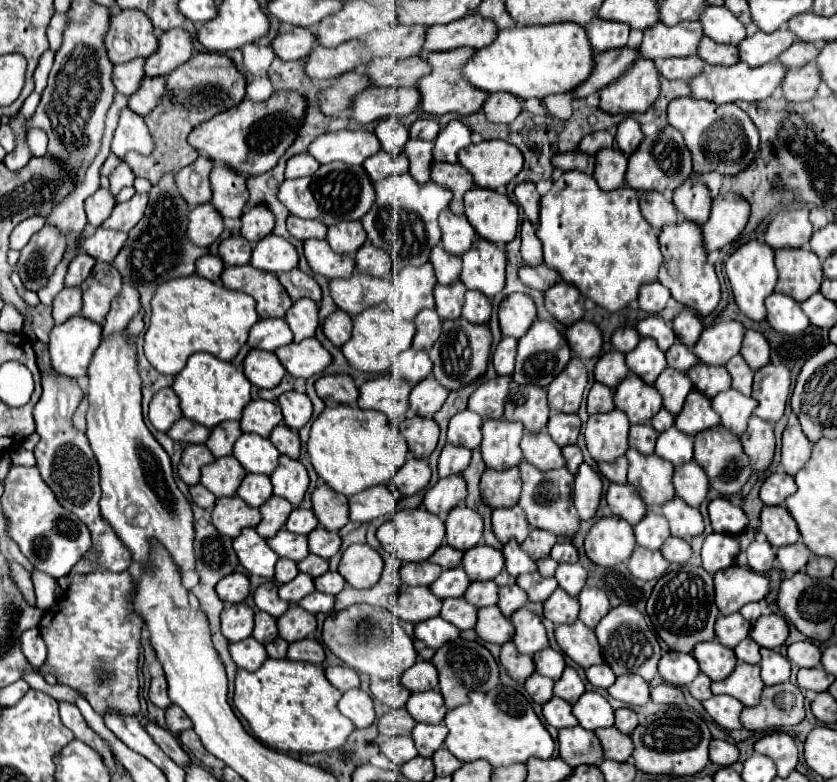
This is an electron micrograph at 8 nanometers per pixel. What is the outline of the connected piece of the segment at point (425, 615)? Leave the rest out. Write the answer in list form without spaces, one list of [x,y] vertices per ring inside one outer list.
[[[401,587],[391,611],[403,621],[419,623],[439,615],[441,599],[437,599],[429,587]]]

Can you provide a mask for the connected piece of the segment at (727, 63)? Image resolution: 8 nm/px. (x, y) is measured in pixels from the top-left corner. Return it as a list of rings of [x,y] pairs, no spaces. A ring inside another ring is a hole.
[[[705,37],[701,39],[701,47],[697,51],[697,55],[707,61],[709,65],[723,65],[723,67],[731,67],[735,63],[739,63],[739,49],[735,45],[723,45],[723,43],[715,43],[713,39]]]

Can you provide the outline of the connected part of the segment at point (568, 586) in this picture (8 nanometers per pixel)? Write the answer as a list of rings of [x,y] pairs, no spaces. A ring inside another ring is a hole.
[[[561,563],[555,571],[555,579],[559,581],[561,589],[565,589],[571,597],[577,597],[585,585],[587,571],[581,567],[581,563],[571,563],[571,565]]]

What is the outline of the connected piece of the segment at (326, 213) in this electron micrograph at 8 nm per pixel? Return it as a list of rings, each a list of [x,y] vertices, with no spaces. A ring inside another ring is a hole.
[[[341,161],[321,165],[315,175],[285,181],[279,189],[279,201],[289,209],[291,215],[301,219],[317,219],[323,225],[331,227],[341,221],[357,221],[375,201],[373,183],[363,167],[353,167]]]

